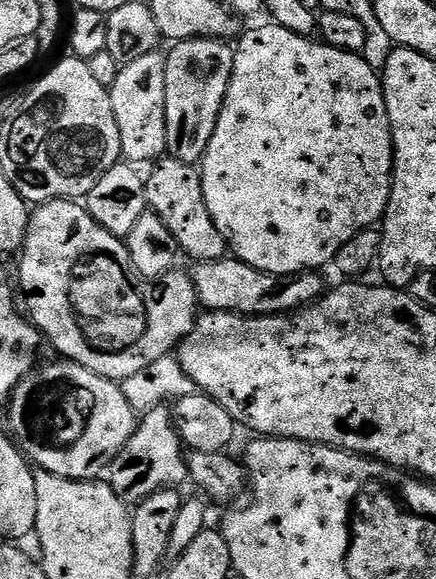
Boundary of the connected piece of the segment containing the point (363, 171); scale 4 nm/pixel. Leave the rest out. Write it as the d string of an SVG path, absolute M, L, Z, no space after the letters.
M275 23L267 24L246 30L240 42L235 42L236 58L232 78L199 171L202 195L206 197L206 211L210 211L214 227L222 231L222 239L226 239L231 256L263 273L273 273L275 277L291 277L298 273L323 270L323 265L331 266L338 251L350 243L356 233L373 228L383 218L392 190L392 128L386 111L381 74L372 69L361 54L335 49L319 39L286 31L286 27Z

